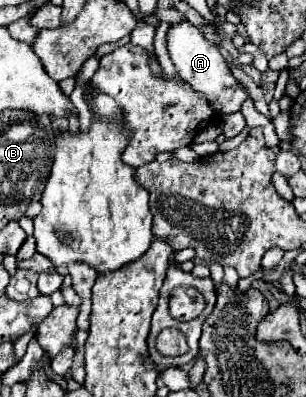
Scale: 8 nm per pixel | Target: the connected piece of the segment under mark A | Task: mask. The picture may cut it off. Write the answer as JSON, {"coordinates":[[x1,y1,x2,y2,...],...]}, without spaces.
{"coordinates":[[181,22,181,24,171,26,171,30,169,30,169,56,171,56,177,72,181,74,181,78,185,82,189,82,189,86,193,86,193,90,201,92,203,98,209,100,209,106,213,106,213,110,219,116,227,116,227,114,241,110,241,104,247,98,247,92,231,76,227,62,221,56,219,48,213,46,211,42,207,42,193,24]]}

